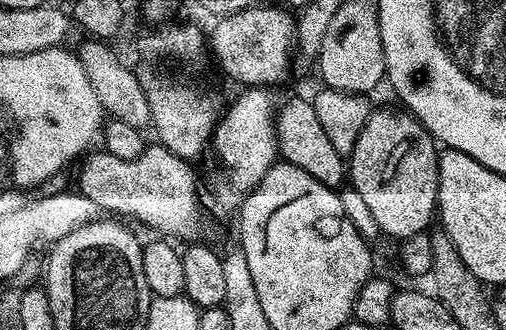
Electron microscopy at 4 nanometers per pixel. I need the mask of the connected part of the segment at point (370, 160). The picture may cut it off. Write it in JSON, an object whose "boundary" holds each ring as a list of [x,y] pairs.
{"boundary":[[[374,107],[370,111],[367,122],[363,122],[363,130],[359,130],[355,150],[347,157],[347,176],[352,191],[359,193],[363,202],[367,202],[367,210],[371,210],[371,218],[378,229],[384,235],[386,232],[403,241],[408,236],[426,231],[432,220],[434,223],[439,186],[439,148],[416,116],[397,108]]]}

